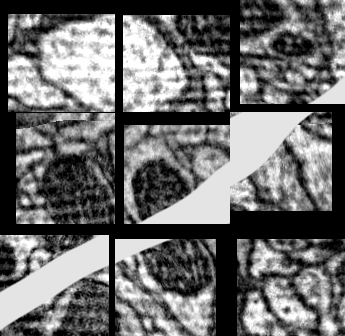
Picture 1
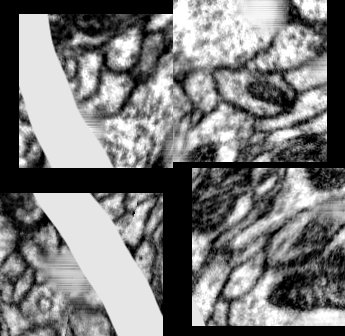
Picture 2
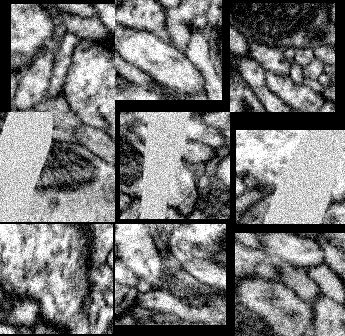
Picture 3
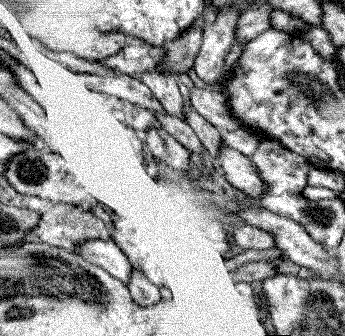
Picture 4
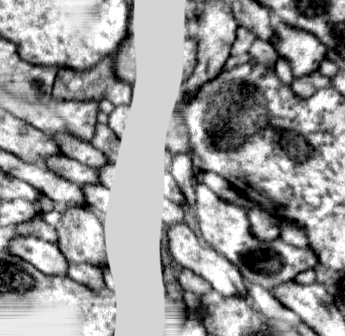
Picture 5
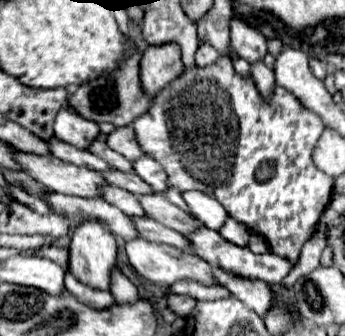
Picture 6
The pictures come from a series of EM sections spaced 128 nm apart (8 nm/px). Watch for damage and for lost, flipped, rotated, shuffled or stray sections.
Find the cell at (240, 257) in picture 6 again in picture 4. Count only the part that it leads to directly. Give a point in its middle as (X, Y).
(282, 169)

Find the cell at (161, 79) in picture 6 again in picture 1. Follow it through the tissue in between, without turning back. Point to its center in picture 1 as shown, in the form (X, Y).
(24, 119)

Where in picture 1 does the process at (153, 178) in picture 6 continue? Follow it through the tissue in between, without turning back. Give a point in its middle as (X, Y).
(255, 315)

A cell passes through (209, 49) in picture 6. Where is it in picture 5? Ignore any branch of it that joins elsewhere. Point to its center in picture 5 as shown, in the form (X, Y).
(263, 53)

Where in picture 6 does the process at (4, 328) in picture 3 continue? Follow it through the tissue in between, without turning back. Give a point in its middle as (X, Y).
(237, 234)

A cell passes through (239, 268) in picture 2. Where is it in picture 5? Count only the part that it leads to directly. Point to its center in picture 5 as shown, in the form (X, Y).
(47, 257)

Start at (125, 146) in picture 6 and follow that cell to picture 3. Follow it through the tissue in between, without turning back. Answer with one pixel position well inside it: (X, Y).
(301, 251)

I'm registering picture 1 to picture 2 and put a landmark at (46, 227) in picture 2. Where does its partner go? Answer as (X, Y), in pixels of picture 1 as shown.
(322, 263)

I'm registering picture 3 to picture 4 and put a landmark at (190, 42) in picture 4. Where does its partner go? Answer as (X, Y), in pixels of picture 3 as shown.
(20, 57)

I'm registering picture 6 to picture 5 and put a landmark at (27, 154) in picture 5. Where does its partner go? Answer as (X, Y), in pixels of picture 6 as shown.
(39, 176)

